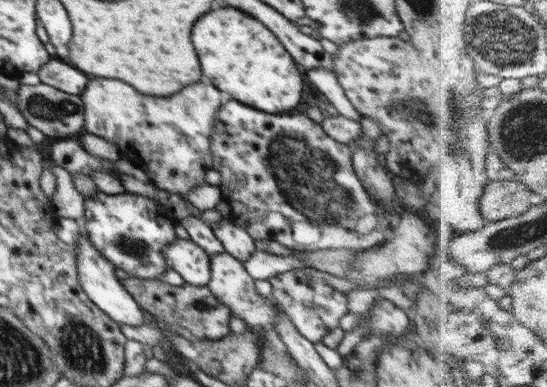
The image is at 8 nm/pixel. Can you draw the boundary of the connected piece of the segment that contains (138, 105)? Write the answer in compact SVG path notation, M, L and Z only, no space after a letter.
M94 78L81 94L86 132L118 146L124 157L139 162L156 188L186 198L196 186L206 184L205 172L212 169L211 132L222 100L220 90L206 84L190 84L168 98L146 96L126 82Z

